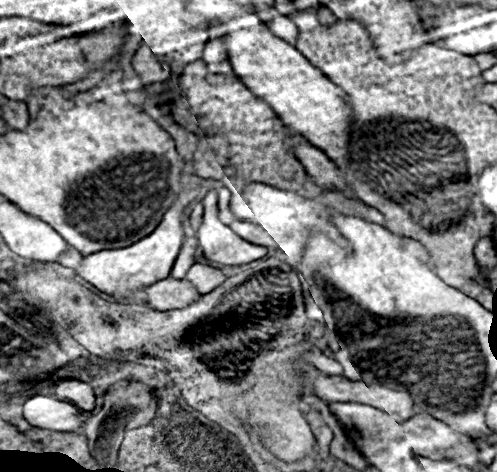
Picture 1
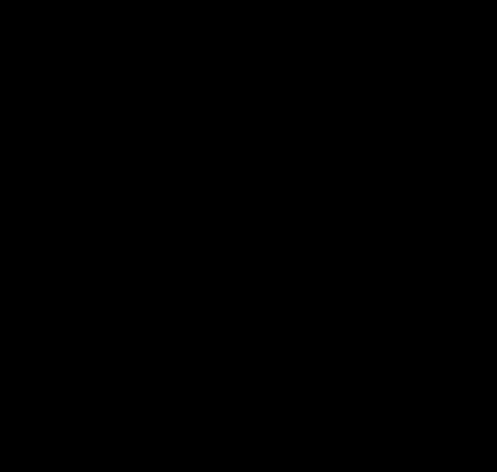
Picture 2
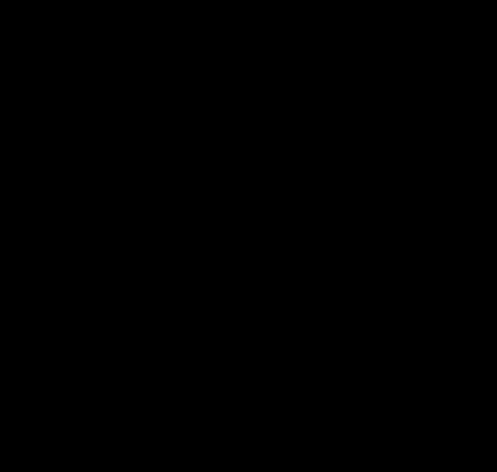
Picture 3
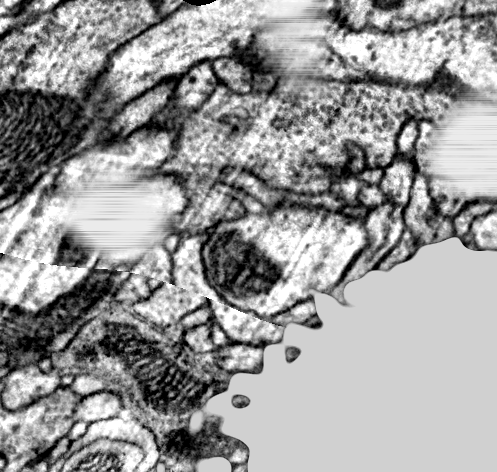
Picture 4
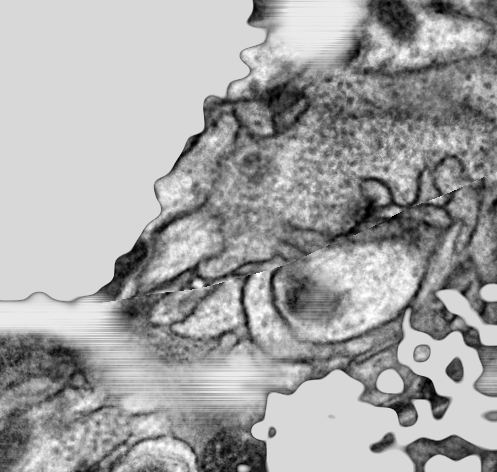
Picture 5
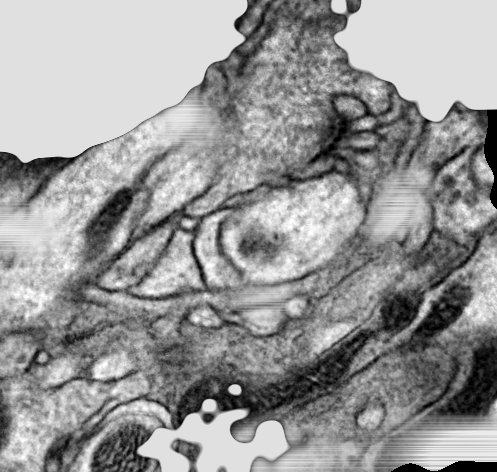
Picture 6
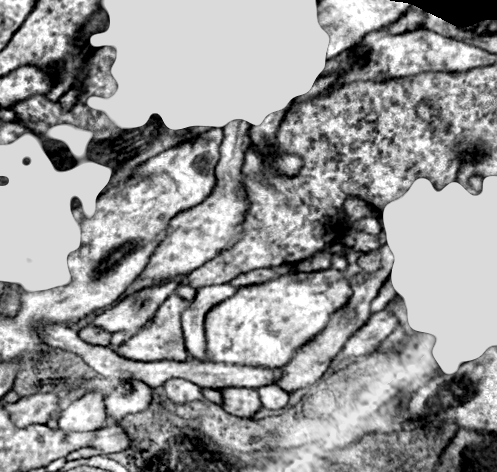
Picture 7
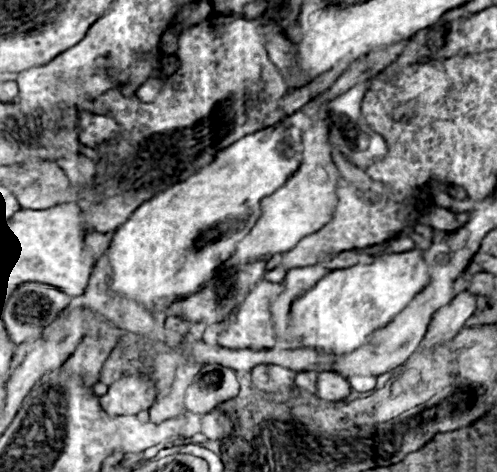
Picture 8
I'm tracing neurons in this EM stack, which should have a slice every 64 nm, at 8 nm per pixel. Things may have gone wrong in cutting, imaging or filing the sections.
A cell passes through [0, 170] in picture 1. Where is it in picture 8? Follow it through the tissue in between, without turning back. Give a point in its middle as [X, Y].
[351, 304]

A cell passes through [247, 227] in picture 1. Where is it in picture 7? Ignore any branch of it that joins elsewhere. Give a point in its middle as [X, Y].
[96, 336]

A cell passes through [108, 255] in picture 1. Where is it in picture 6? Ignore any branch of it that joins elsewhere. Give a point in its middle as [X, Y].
[218, 275]

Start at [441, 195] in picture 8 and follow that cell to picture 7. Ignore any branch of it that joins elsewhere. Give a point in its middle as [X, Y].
[370, 225]

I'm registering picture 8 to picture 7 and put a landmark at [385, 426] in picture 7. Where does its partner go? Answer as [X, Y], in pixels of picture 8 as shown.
[456, 425]

